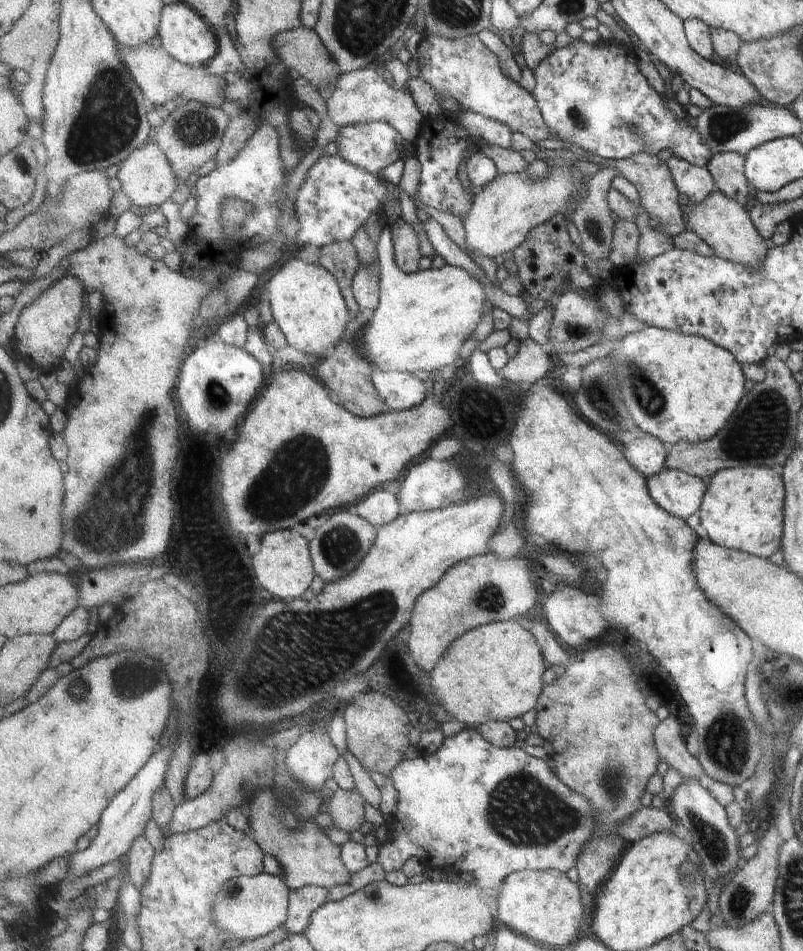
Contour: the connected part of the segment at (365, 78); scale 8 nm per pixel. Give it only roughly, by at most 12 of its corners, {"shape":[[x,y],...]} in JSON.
{"shape":[[375,65],[342,75],[326,95],[340,128],[386,121],[410,143],[425,117],[411,92]]}

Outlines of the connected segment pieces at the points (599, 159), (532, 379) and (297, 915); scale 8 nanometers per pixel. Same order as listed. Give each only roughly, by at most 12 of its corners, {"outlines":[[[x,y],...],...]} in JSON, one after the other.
{"outlines":[[[655,154],[588,161],[618,168],[672,238],[690,229],[667,161]],[[528,338],[500,374],[524,386],[546,378],[550,354]],[[330,888],[293,890],[286,928],[303,934],[312,912],[330,902]]]}

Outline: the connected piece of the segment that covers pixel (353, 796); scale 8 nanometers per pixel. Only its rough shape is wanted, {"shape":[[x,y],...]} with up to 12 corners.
{"shape":[[337,790],[329,814],[338,830],[360,830],[366,822],[362,792]]}

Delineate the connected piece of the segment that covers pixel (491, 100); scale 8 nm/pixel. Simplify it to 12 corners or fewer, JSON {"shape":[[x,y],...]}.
{"shape":[[475,34],[419,46],[439,98],[534,143],[558,139],[535,95]]}

